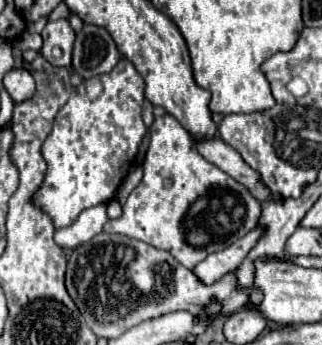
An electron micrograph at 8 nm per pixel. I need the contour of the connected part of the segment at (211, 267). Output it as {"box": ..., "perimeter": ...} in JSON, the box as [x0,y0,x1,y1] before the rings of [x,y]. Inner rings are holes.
{"box":[193,226,261,284],"perimeter":[[[257,226],[249,234],[245,234],[243,238],[239,238],[231,246],[227,246],[225,250],[209,254],[205,260],[201,260],[193,268],[195,276],[199,276],[199,280],[203,280],[203,284],[215,284],[215,280],[219,280],[219,276],[223,276],[223,272],[231,272],[231,268],[237,268],[237,264],[255,246],[259,236],[261,236],[261,228]]]}

